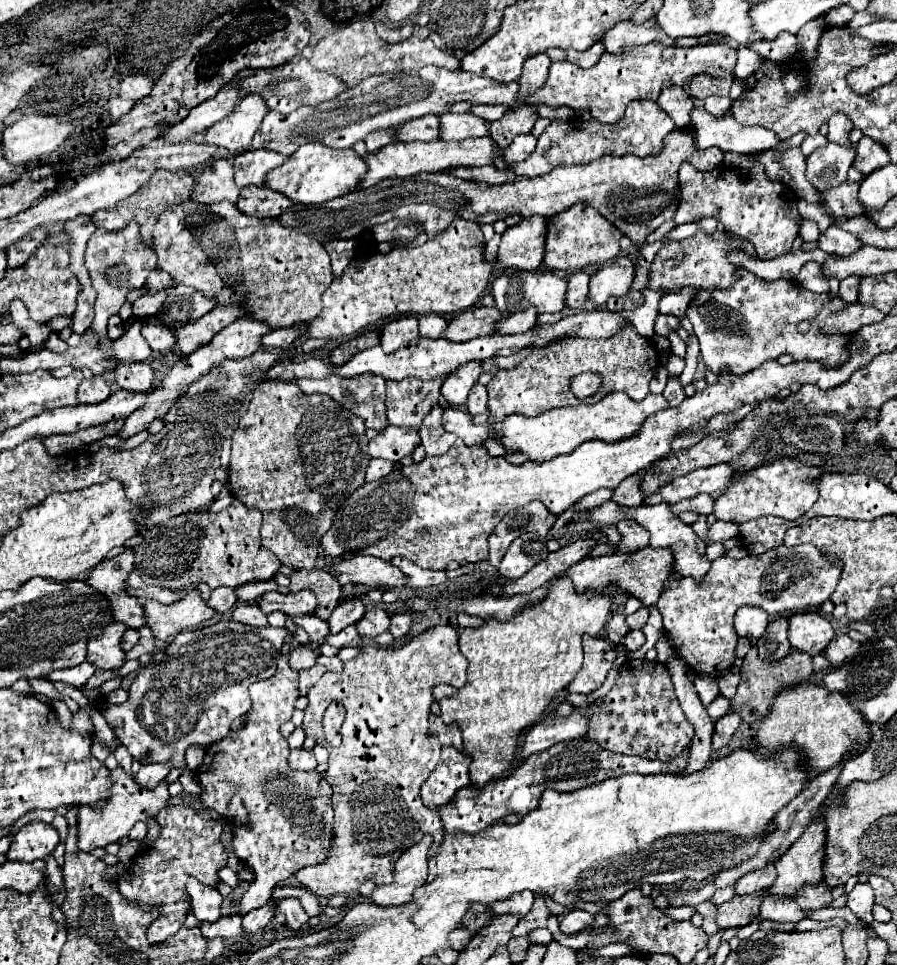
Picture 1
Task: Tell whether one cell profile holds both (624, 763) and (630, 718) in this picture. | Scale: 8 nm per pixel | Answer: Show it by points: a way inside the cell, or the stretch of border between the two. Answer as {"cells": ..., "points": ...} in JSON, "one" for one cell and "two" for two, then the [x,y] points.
{"cells":"two","points":[[584,738],[597,742],[601,747],[615,753],[658,759],[664,762],[679,756],[685,750],[685,747],[690,746]]}

